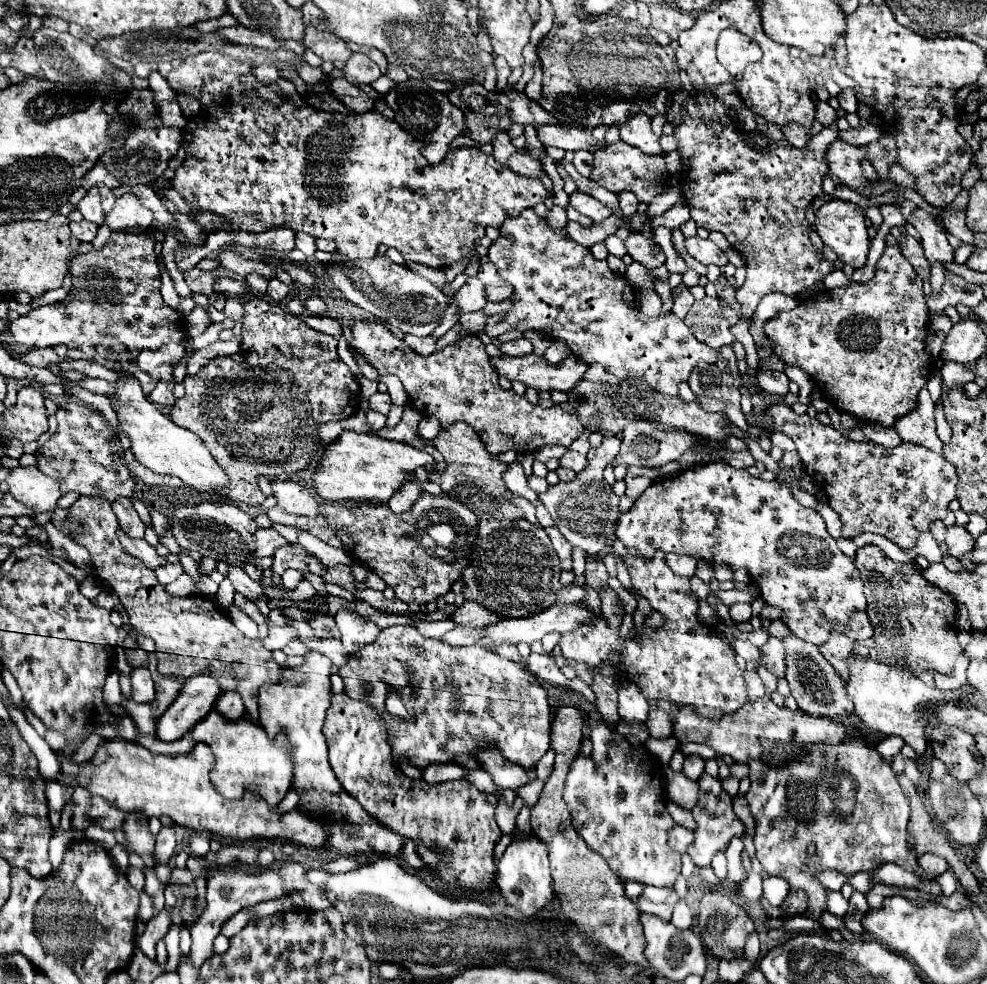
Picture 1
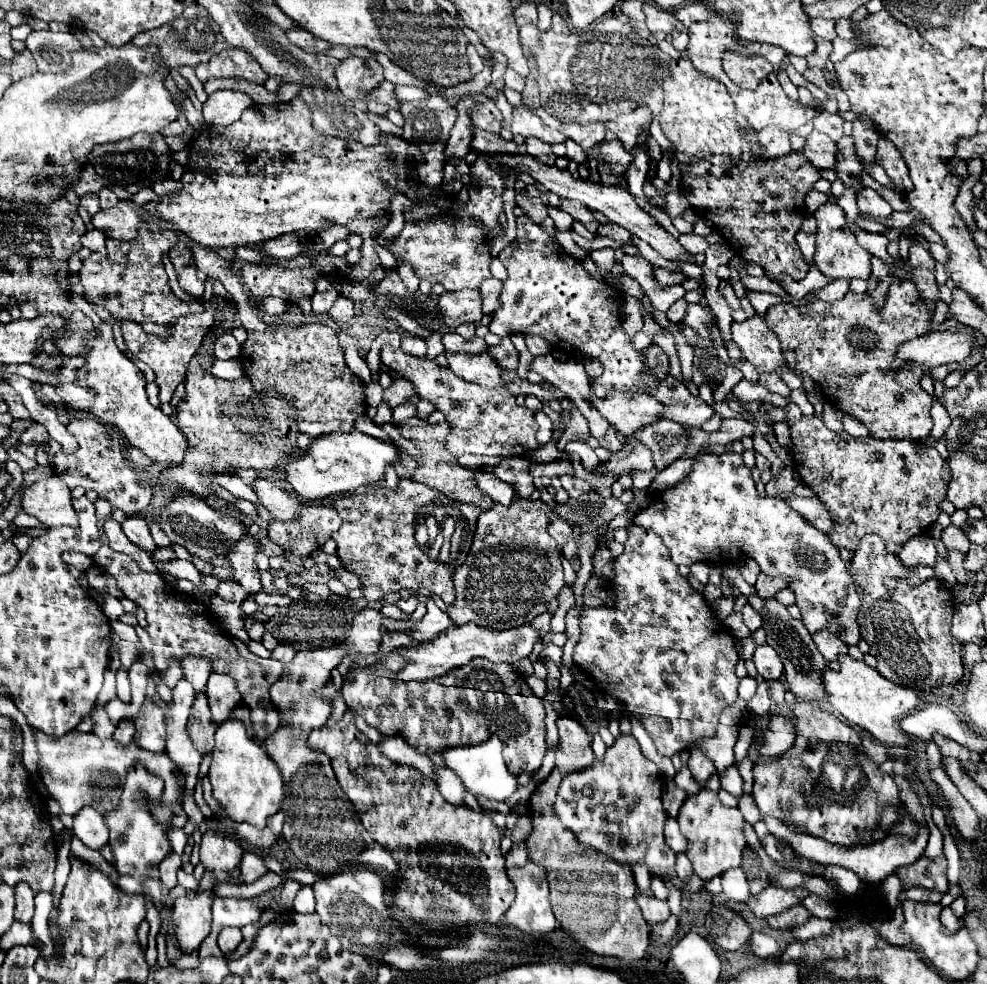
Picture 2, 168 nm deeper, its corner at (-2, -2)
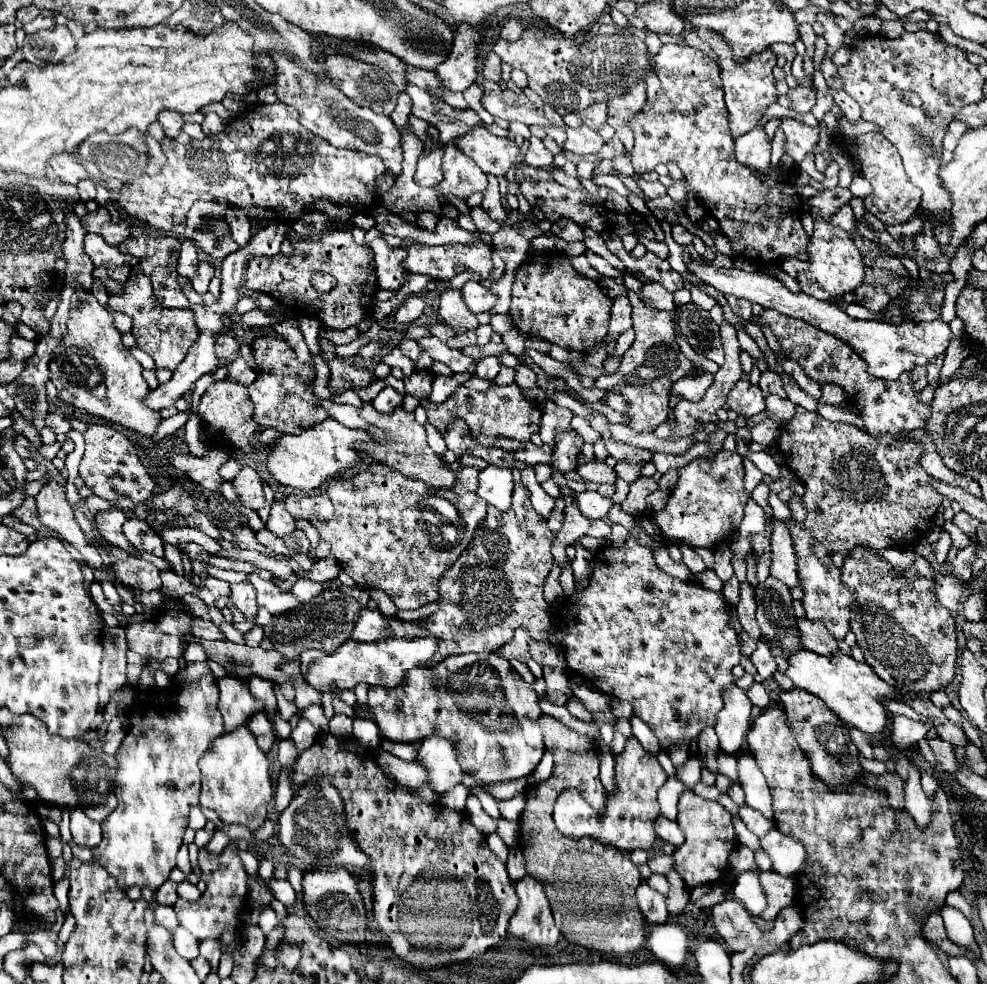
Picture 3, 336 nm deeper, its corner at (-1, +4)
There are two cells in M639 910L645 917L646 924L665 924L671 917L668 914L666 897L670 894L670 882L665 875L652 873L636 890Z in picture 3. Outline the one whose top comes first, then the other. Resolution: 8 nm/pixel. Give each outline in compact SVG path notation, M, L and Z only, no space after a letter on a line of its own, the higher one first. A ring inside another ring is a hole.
M652 873L645 881L646 883L649 883L650 887L653 887L656 891L660 892L662 896L667 897L670 894L670 882L665 875Z
M639 883L635 893L637 906L645 917L646 924L665 924L671 920L666 906L667 898L650 887L649 883Z

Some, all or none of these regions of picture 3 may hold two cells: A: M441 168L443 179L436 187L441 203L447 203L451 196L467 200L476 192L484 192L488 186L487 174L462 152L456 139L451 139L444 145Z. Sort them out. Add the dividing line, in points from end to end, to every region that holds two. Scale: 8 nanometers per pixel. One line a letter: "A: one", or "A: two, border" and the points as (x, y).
A: one

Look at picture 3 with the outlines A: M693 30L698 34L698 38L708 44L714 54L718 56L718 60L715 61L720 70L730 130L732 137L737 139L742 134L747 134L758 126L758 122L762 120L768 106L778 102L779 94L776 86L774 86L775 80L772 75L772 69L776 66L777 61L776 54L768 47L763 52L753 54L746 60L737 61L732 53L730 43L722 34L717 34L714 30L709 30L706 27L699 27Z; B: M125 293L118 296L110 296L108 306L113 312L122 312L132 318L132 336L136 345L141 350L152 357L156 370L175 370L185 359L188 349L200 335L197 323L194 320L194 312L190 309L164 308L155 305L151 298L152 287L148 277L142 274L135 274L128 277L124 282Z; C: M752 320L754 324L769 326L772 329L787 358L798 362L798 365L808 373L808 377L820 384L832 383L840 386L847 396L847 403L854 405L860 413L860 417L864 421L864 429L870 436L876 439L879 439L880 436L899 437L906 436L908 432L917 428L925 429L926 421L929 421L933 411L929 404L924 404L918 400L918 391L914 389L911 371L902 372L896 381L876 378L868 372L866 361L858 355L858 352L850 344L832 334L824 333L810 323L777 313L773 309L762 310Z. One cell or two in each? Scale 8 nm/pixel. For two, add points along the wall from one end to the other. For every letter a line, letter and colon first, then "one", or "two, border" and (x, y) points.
A: one
B: one
C: one

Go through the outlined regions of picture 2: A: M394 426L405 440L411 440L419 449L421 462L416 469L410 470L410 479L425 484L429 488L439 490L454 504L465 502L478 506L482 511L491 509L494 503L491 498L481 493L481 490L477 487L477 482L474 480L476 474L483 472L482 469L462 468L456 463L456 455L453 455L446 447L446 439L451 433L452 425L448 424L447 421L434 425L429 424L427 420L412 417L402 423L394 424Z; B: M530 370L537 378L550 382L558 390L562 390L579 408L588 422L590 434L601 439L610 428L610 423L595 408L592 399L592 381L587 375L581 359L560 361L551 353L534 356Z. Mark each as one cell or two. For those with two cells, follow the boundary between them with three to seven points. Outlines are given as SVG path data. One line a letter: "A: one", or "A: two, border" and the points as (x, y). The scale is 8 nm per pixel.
A: one
B: one

